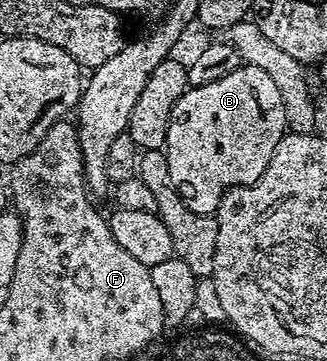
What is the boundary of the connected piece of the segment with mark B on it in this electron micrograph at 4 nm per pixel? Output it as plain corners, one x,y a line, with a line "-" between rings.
241,64
239,69
230,71
230,75
217,79
215,83
188,88
182,99
174,103
163,148
168,160
170,183
174,183
178,195
182,195
190,211
215,214
225,193
233,187
253,185
264,174
270,155
274,155
274,147
278,147
285,132
284,104
274,79
270,79
262,67

